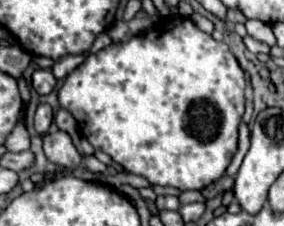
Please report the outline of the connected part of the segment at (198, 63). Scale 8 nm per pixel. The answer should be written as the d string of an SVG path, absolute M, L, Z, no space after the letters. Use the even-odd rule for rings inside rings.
M188 17L160 19L150 31L126 43L112 43L92 53L62 83L58 103L76 119L88 143L120 163L128 173L142 175L150 185L170 185L180 191L202 189L218 181L238 145L238 125L244 115L244 71L230 47L200 31Z

